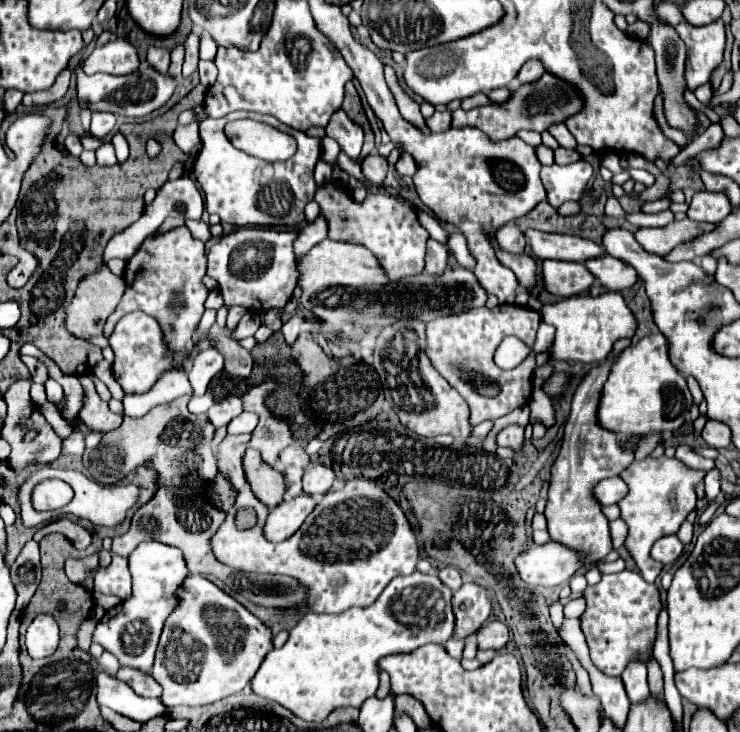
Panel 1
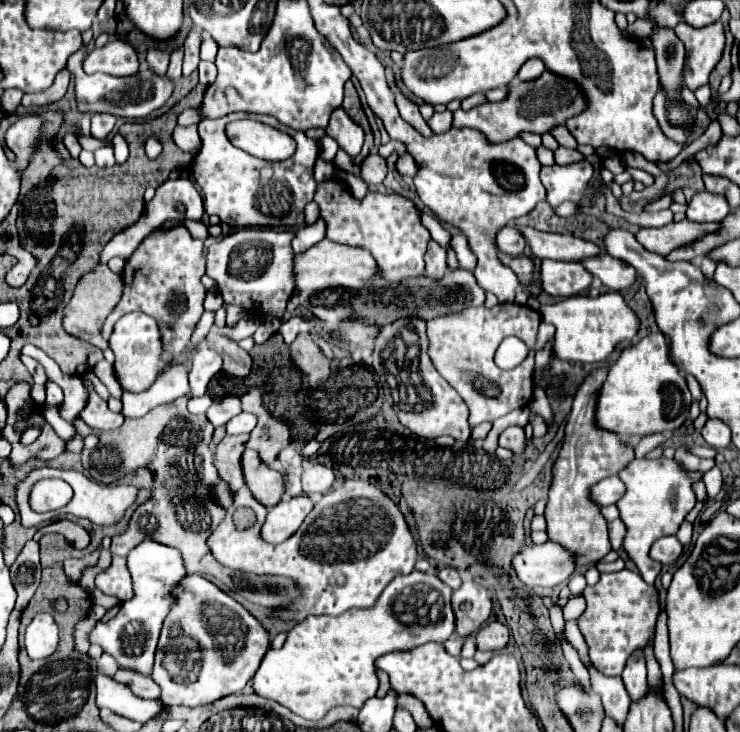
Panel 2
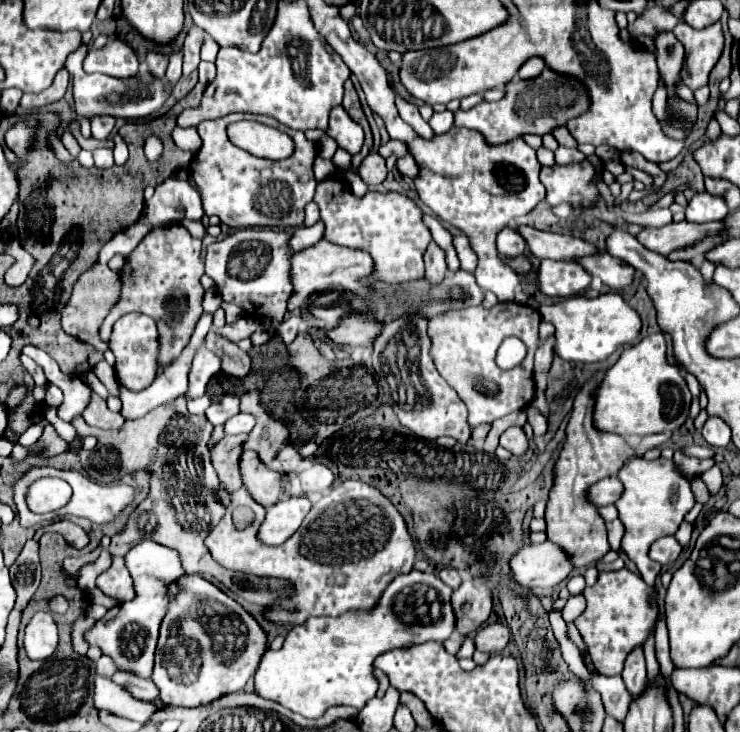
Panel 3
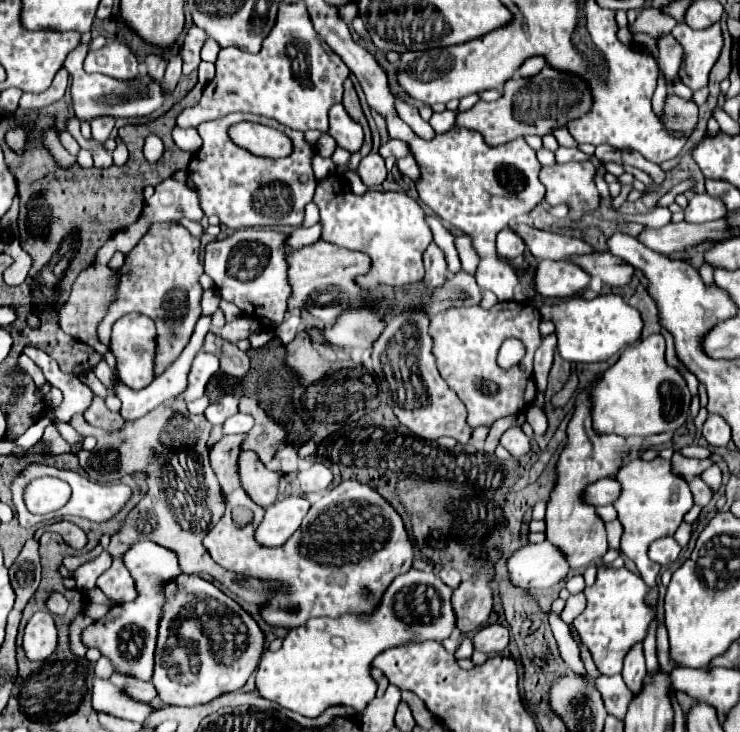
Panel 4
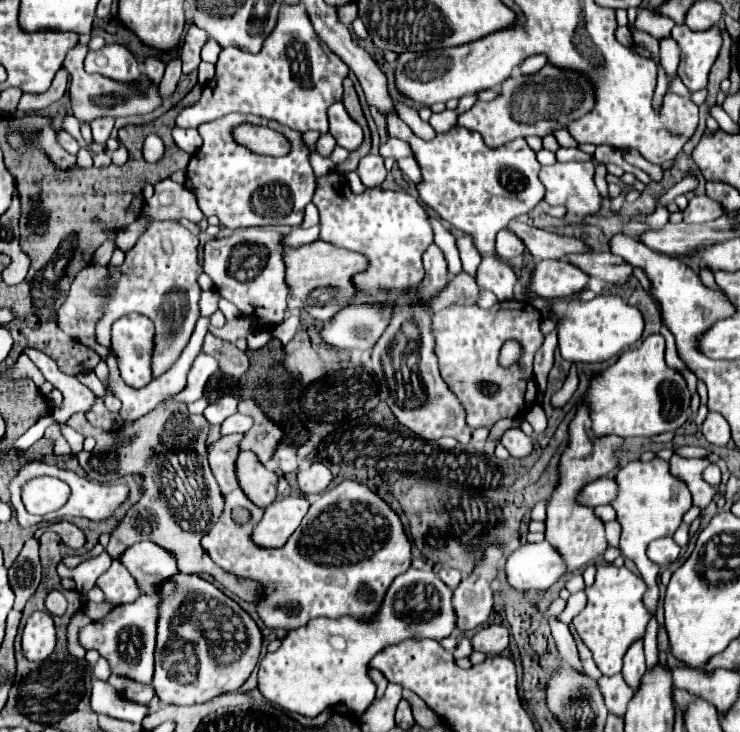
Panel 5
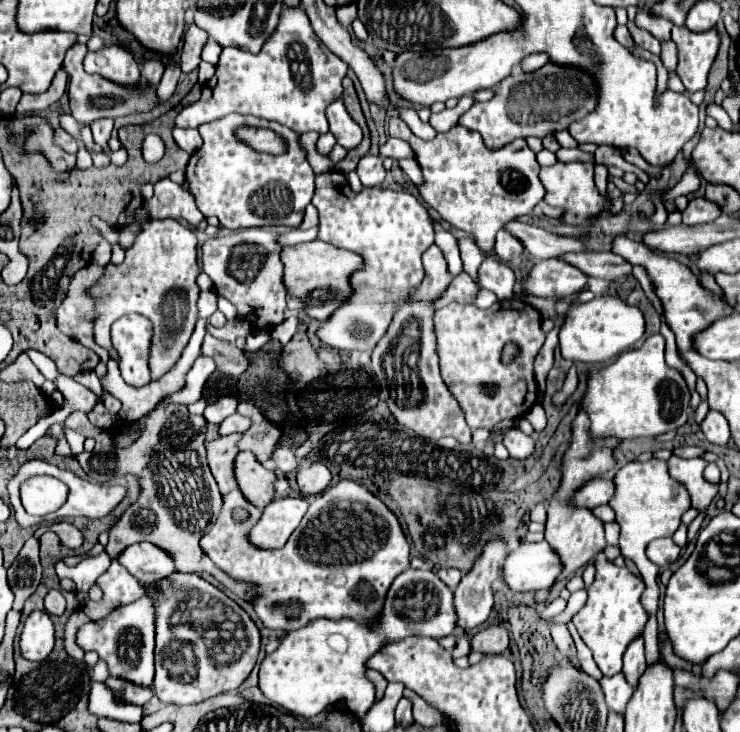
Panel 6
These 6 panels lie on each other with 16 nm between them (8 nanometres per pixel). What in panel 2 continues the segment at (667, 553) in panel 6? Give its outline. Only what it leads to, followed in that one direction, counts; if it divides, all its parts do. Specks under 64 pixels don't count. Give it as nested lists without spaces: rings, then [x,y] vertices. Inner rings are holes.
[[[664,536],[656,540],[650,548],[650,558],[660,564],[672,564],[682,552],[682,544],[676,540],[676,536]]]

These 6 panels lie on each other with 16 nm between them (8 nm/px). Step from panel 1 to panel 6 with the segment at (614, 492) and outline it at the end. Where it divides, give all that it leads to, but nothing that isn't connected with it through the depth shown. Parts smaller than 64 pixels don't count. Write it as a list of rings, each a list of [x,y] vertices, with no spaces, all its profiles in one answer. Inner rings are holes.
[[[594,478],[590,482],[586,482],[582,488],[576,490],[576,494],[572,496],[572,504],[574,506],[582,506],[582,508],[596,508],[600,504],[606,504],[614,494],[614,484],[612,480],[600,480],[600,478]]]

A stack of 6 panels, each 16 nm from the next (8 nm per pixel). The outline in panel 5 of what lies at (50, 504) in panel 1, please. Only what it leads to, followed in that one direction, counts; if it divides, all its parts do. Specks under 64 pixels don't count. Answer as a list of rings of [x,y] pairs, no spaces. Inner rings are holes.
[[[41,476],[24,484],[22,502],[30,514],[42,516],[54,512],[64,500],[68,500],[68,486],[57,478]]]

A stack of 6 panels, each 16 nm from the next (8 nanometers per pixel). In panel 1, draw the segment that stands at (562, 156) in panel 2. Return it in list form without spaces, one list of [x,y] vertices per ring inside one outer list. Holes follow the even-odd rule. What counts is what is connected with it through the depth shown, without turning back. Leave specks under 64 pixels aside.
[[[562,146],[554,154],[556,154],[556,164],[562,164],[562,166],[582,160],[582,156],[576,150],[568,150],[568,148],[562,148]]]

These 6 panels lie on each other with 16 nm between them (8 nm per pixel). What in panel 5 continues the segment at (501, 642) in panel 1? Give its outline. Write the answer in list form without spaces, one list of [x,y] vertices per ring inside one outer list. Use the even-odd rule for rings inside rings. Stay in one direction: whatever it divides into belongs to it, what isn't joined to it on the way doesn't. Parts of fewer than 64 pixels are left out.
[[[488,626],[472,638],[472,648],[484,654],[500,654],[508,646],[508,630],[502,626]]]

